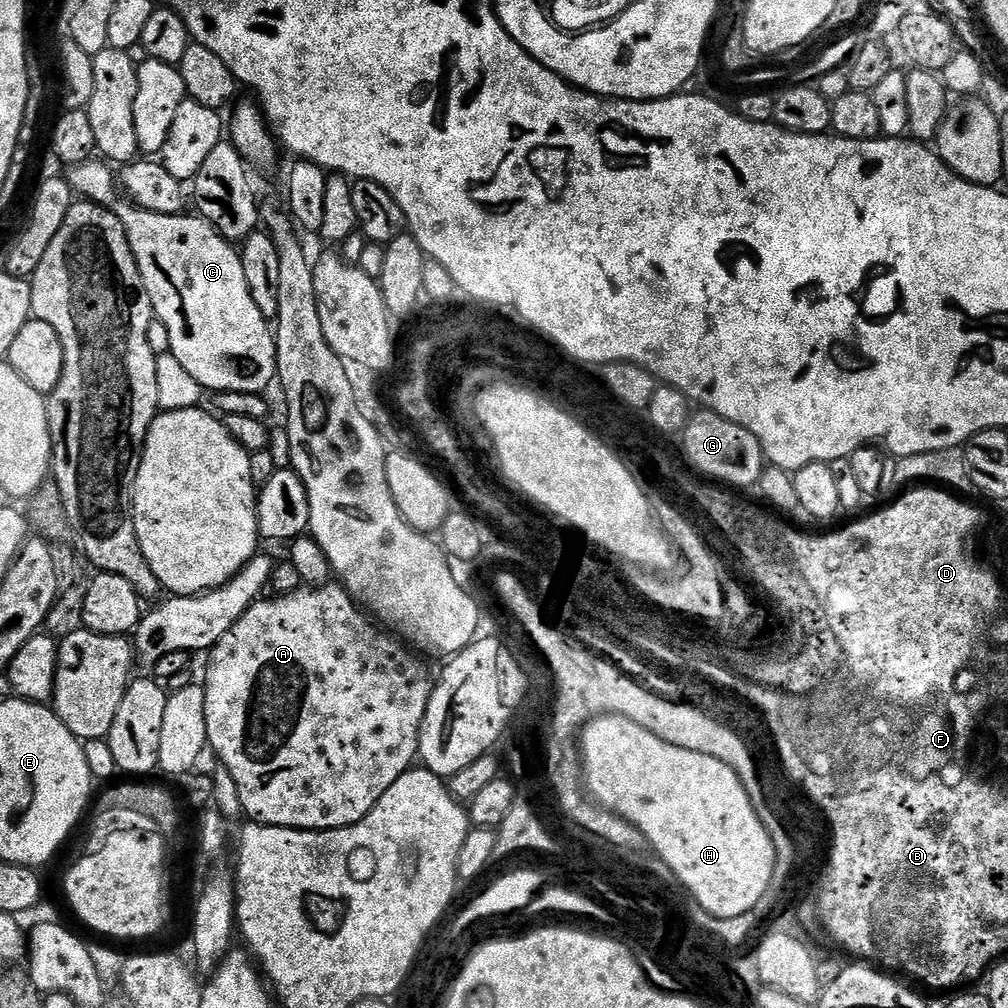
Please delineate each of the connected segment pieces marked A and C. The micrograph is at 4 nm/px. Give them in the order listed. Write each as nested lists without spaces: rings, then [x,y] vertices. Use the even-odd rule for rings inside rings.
[[[339,583],[301,586],[296,592],[273,595],[272,600],[268,599],[261,598],[251,604],[246,614],[242,614],[242,618],[238,618],[238,622],[234,622],[234,626],[226,630],[226,634],[222,634],[220,641],[207,653],[208,665],[204,668],[202,687],[206,694],[208,748],[216,751],[219,763],[230,770],[230,778],[234,778],[234,786],[238,788],[243,815],[249,821],[270,828],[301,828],[303,832],[325,832],[357,824],[370,814],[370,810],[374,810],[378,798],[382,798],[382,794],[386,794],[386,790],[390,790],[390,786],[394,786],[394,782],[398,782],[398,778],[417,763],[420,731],[426,718],[426,706],[432,697],[434,676],[428,673],[427,666],[415,651],[405,647],[395,635],[377,627]]]
[[[91,158],[73,167],[67,173],[66,179],[71,184],[73,193],[77,197],[90,200],[94,204],[100,204],[103,208],[112,209],[112,213],[122,222],[122,226],[126,230],[126,238],[130,242],[130,250],[134,254],[134,258],[138,262],[138,270],[142,274],[142,282],[146,286],[146,294],[150,294],[150,302],[155,319],[162,322],[162,326],[166,326],[166,334],[170,334],[170,346],[168,350],[174,354],[174,358],[178,358],[178,362],[182,362],[182,366],[186,366],[186,370],[193,378],[199,382],[201,389],[208,390],[212,388],[213,393],[218,392],[258,392],[263,393],[264,388],[268,388],[277,379],[276,371],[276,338],[274,335],[273,325],[262,314],[262,310],[258,310],[254,298],[250,298],[250,286],[246,286],[246,270],[242,270],[242,262],[240,261],[240,253],[229,241],[220,236],[214,225],[204,219],[199,214],[181,214],[171,216],[170,214],[158,214],[151,212],[145,208],[141,208],[132,203],[131,200],[122,195],[121,185],[118,183],[117,173],[109,167],[107,163],[101,162],[99,159]]]

